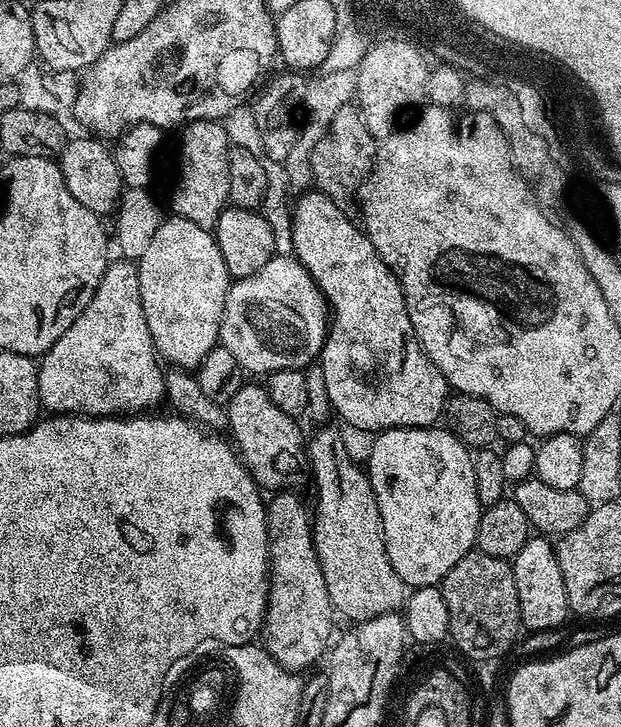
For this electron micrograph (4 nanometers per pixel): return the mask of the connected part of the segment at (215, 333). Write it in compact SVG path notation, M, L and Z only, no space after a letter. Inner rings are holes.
M165 219L161 223L158 234L154 234L146 254L142 254L138 261L142 314L146 314L146 326L150 326L150 334L157 353L165 361L168 359L169 365L185 370L196 370L220 339L222 310L226 306L230 277L226 262L222 258L222 250L218 250L216 237L209 229L194 226L194 222L189 220L171 219Z

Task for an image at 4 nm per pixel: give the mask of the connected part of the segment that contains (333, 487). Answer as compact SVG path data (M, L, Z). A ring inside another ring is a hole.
M320 428L316 433L311 433L310 439L306 444L306 451L310 461L310 480L316 483L316 508L314 504L314 515L312 516L312 537L314 538L314 546L318 550L318 558L322 562L322 574L326 578L326 590L330 590L330 598L332 599L333 609L337 613L340 612L348 619L348 622L359 622L369 620L370 618L378 618L387 612L394 612L404 607L406 599L406 586L402 582L402 578L398 578L398 574L394 574L394 566L390 566L390 558L386 554L386 542L384 541L384 531L382 530L382 514L378 514L378 498L374 498L374 490L368 481L367 471L361 476L354 472L338 472L338 452L336 452L336 440L341 436L337 429Z

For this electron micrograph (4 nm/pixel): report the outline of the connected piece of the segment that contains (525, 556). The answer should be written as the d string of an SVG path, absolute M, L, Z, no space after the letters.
M533 535L518 550L511 561L514 570L514 586L518 586L518 606L520 622L525 629L532 632L548 632L556 628L570 616L566 598L566 582L562 582L562 566L558 566L556 549L551 539L543 535Z

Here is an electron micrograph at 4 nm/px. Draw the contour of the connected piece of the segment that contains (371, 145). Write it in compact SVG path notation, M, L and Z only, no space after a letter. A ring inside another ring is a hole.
M356 106L343 108L334 118L334 122L330 122L328 132L312 152L310 163L315 183L332 194L336 194L340 188L344 196L352 196L355 192L357 195L363 189L364 182L376 163L377 155L378 141L373 138L361 109Z

